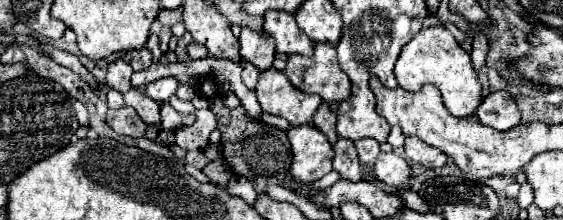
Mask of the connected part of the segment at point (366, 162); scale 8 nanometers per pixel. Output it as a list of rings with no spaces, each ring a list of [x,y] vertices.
[[[372,138],[356,140],[356,142],[354,142],[354,146],[356,146],[356,150],[358,150],[358,158],[360,158],[362,166],[366,168],[366,174],[368,174],[372,180],[376,180],[376,176],[374,176],[372,168],[374,168],[374,162],[376,162],[378,154],[380,154],[380,146],[378,146],[378,144],[376,144],[376,140],[372,140]]]

